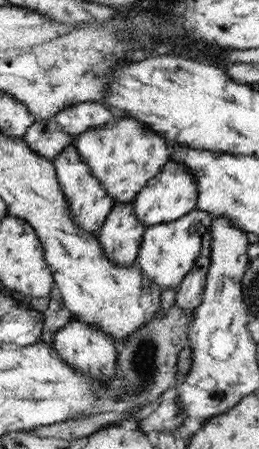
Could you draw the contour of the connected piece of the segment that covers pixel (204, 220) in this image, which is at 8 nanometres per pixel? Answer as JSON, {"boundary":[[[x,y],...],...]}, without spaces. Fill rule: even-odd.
{"boundary":[[[197,209],[188,215],[182,216],[182,219],[174,220],[168,224],[150,226],[146,231],[141,255],[138,257],[136,264],[162,290],[176,290],[184,282],[185,276],[196,266],[197,258],[201,255],[204,236],[210,231],[212,224],[213,218],[211,215]]]}

